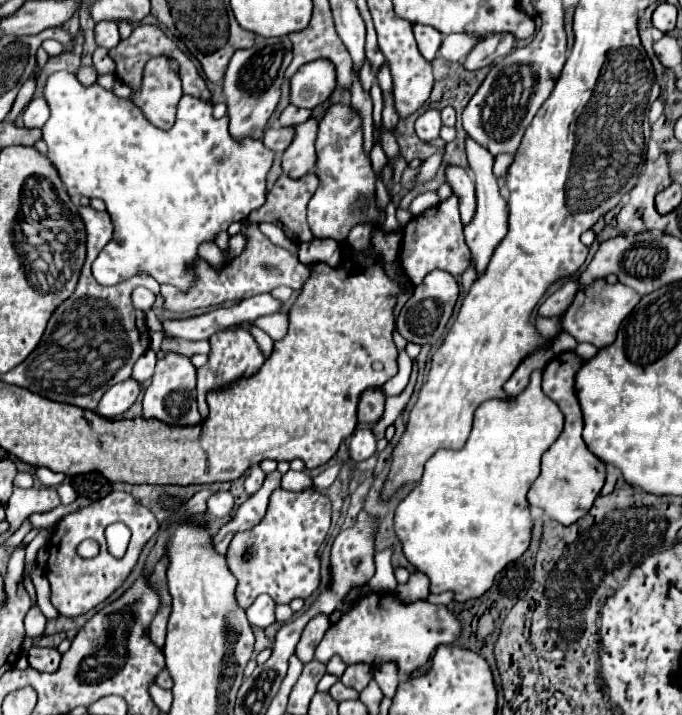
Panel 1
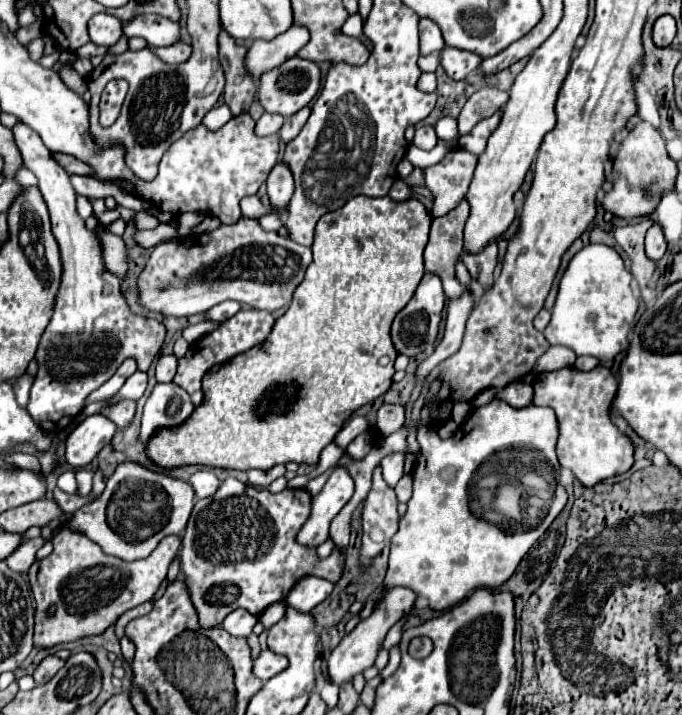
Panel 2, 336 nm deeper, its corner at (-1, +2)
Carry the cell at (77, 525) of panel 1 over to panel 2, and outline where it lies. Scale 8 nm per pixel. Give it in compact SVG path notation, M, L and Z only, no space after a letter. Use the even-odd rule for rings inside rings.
M62 530L58 538L52 538L52 544L52 554L36 564L38 572L32 572L32 568L28 572L36 600L34 646L38 648L52 648L86 636L98 636L108 626L114 626L126 610L152 600L166 578L170 562L178 554L180 536L166 536L148 558L134 562L106 556L94 542L82 538L82 534L70 534L70 530ZM50 606L56 608L54 614L48 614Z

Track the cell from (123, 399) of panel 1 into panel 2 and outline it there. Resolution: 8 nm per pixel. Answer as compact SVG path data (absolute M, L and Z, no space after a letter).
M100 414L88 416L66 438L64 462L70 464L72 468L88 466L98 456L98 452L106 444L110 444L114 434L116 434L114 422L110 422L108 418L102 418Z

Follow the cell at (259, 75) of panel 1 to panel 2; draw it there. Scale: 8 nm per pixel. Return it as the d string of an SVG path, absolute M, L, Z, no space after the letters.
M292 24L284 34L272 38L272 40L258 40L252 42L248 48L246 66L254 80L260 78L266 70L272 70L274 66L282 64L286 58L296 56L298 50L308 42L310 32L306 26Z

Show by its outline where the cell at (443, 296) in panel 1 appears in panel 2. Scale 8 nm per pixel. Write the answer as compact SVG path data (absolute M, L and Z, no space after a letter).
M426 272L422 282L418 284L414 296L410 298L410 302L396 314L394 322L392 322L392 342L394 348L398 350L398 354L404 354L408 358L418 356L422 352L430 354L436 346L436 336L438 336L438 324L442 320L442 308L444 308L444 290L442 290L442 282L436 274Z

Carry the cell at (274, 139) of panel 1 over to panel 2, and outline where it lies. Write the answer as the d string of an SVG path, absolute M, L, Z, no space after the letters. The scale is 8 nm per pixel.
M306 106L306 108L302 108L298 114L286 118L286 120L284 120L284 126L282 126L280 132L278 132L278 136L280 136L284 142L290 142L292 138L296 138L296 136L300 134L300 130L302 130L302 126L306 124L308 116L310 116L310 108Z

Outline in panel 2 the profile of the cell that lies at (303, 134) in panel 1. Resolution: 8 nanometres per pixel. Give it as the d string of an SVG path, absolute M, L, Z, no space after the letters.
M278 162L268 180L268 196L270 196L270 206L274 206L274 210L280 210L282 206L288 206L292 194L294 194L294 178L290 174L290 170L286 170L284 162Z

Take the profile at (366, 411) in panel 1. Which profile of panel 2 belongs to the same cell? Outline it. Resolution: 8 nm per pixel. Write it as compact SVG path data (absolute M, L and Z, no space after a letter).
M384 404L378 412L376 412L376 422L378 422L378 432L380 438L386 438L388 434L396 432L398 428L404 426L404 406L402 404Z

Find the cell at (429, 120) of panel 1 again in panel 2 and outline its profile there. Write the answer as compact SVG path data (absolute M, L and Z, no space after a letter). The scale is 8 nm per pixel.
M420 126L416 128L416 134L414 134L414 140L412 144L422 148L422 150L432 150L436 146L438 138L436 138L436 132L432 126Z

